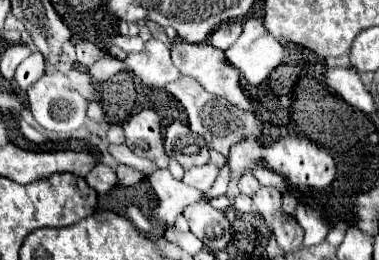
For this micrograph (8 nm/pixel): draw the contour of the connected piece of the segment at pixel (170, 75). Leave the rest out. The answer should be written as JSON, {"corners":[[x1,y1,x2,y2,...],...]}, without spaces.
{"corners":[[158,39,146,41,140,53,128,53,124,63,144,85,154,89,164,89,166,83,172,83,182,75,170,59,170,47]]}

